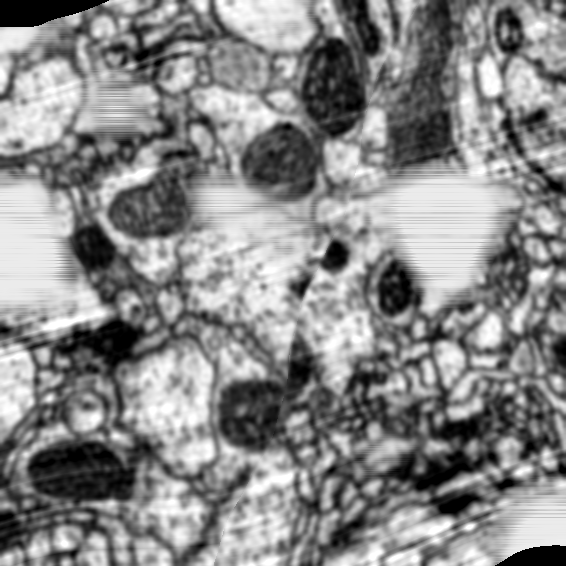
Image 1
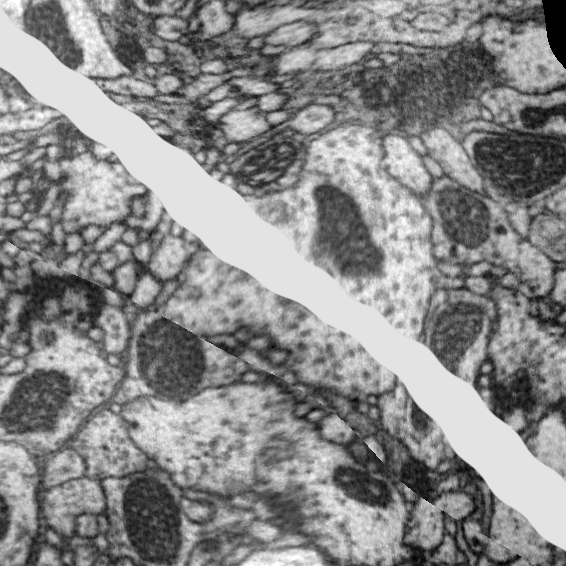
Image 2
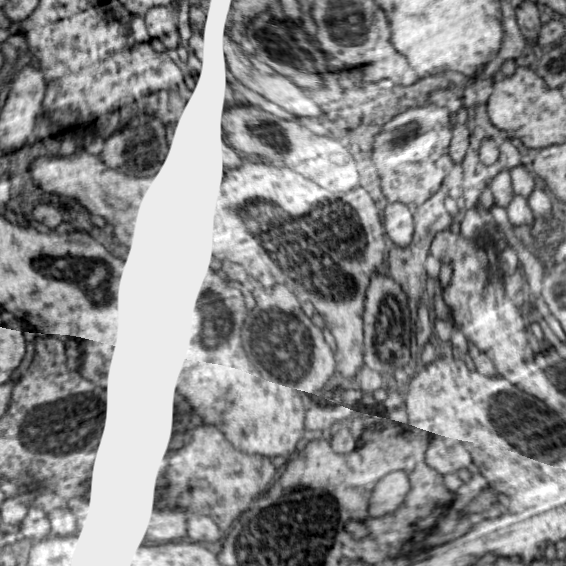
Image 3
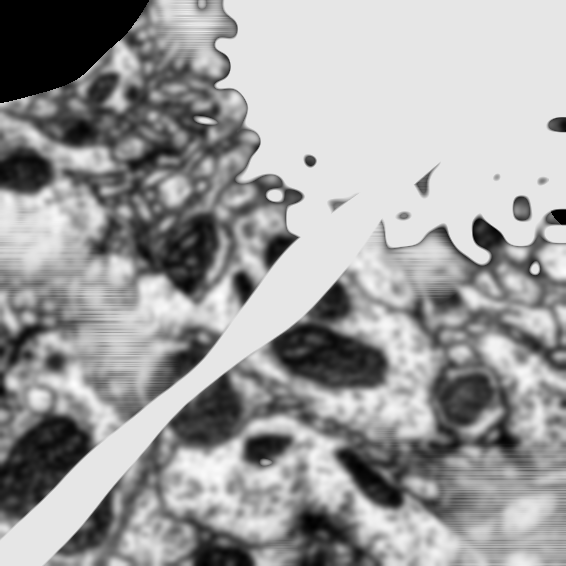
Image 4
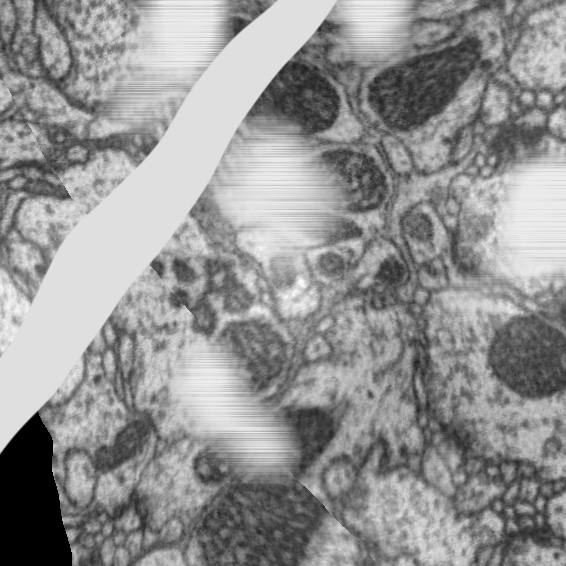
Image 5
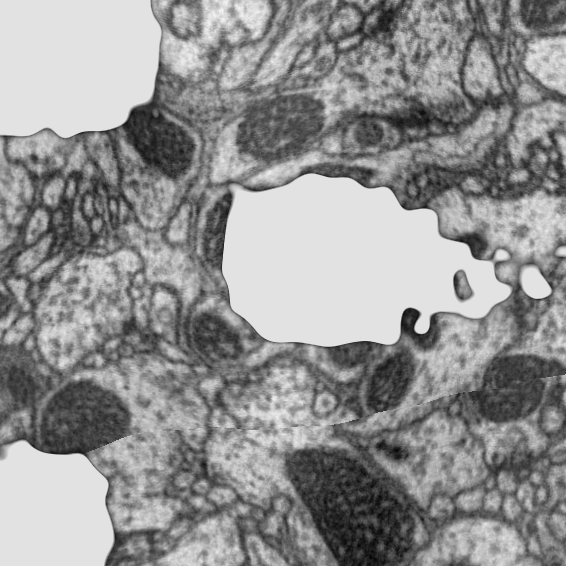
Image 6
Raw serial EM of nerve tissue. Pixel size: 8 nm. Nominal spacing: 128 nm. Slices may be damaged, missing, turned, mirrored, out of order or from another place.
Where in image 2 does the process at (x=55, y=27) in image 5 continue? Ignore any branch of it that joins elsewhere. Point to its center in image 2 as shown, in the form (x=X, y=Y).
(x=452, y=507)

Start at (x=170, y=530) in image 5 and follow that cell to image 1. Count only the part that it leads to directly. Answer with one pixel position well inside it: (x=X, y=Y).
(x=155, y=559)

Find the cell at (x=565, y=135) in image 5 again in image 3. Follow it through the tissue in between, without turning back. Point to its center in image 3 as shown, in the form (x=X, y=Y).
(x=540, y=201)

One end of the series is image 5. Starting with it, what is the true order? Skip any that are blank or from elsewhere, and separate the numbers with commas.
5, 6, 3, 4, 2, 1

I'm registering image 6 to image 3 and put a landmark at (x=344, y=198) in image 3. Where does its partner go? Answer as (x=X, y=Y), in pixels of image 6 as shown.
(x=219, y=199)

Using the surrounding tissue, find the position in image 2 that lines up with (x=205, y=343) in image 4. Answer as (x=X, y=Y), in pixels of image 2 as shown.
(x=250, y=337)

